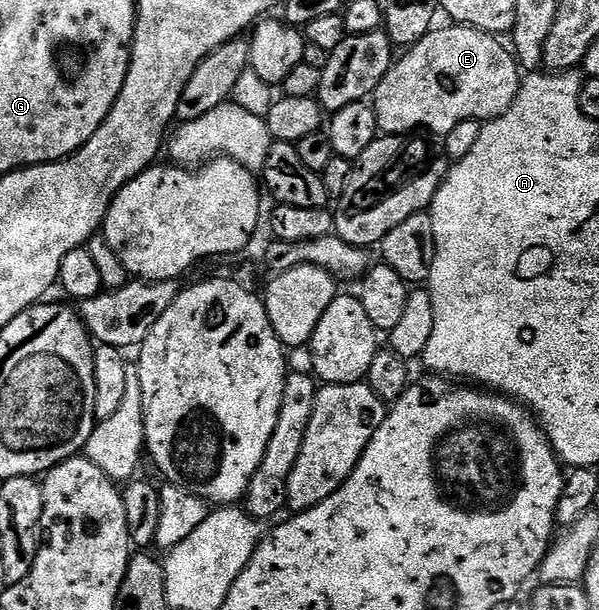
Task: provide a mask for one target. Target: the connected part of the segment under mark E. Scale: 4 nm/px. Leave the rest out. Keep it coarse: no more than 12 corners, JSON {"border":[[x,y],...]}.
{"border":[[434,28],[370,99],[381,131],[443,136],[505,114],[513,51]]}

